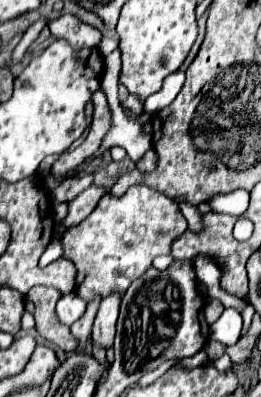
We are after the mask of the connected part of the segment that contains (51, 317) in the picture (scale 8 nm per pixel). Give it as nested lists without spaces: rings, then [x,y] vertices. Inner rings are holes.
[[[34,286],[26,294],[26,310],[36,318],[36,330],[40,332],[40,336],[66,352],[74,352],[78,348],[78,340],[70,334],[70,328],[56,318],[54,308],[60,296],[62,294],[56,288]]]

